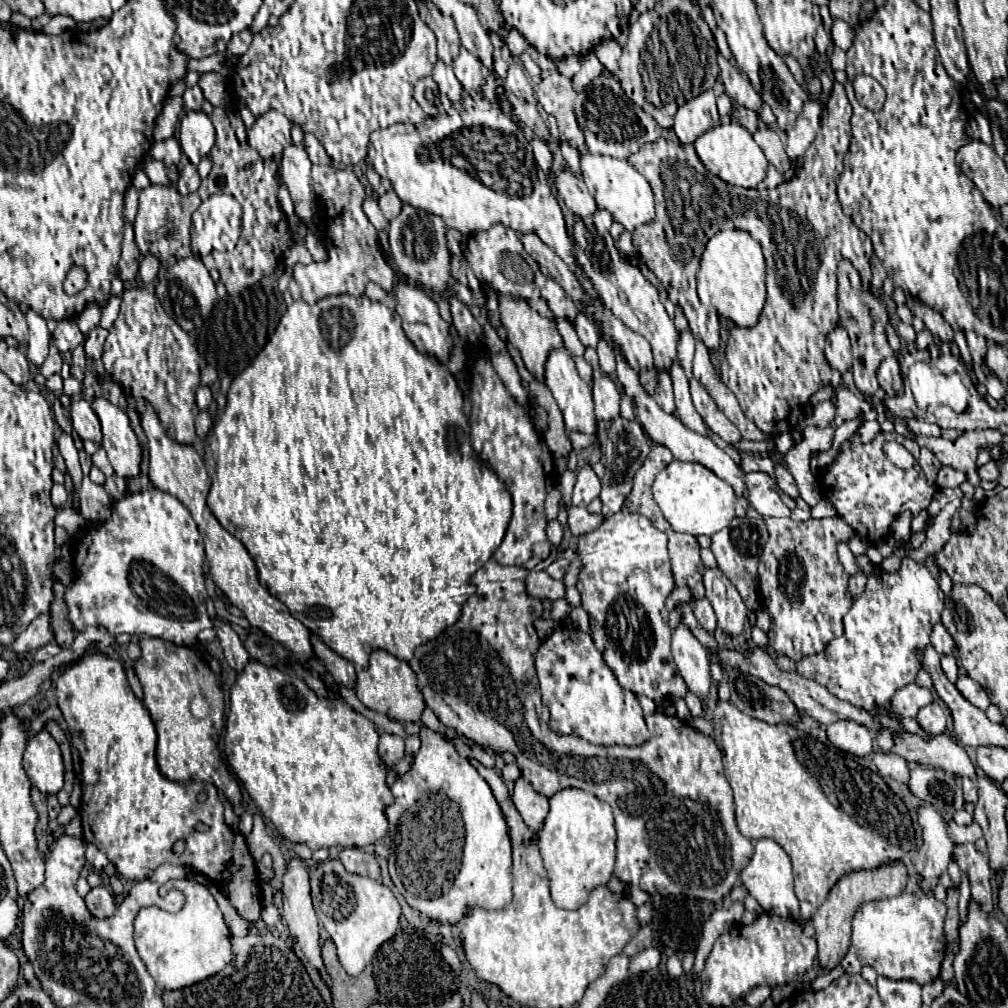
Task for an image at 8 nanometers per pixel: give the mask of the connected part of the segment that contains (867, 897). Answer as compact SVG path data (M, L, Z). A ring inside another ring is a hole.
M904 862L882 864L874 870L856 870L856 872L850 872L846 876L842 876L834 884L834 888L830 890L826 902L812 916L812 922L814 922L814 928L816 928L820 966L826 968L826 970L832 970L846 956L848 946L850 946L850 922L852 922L852 916L854 916L854 902L870 902L870 900L898 896L898 894L904 892L906 882L908 882L908 870L906 870Z

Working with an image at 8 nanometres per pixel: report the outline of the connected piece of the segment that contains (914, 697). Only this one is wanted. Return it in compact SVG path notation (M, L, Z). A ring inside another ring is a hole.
M908 684L904 688L900 688L894 698L892 698L892 706L900 716L910 716L916 718L918 710L928 706L934 700L932 692L928 688L922 688L918 684Z

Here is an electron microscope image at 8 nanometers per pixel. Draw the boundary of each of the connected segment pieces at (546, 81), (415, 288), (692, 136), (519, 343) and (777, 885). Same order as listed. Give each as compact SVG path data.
M558 70L540 72L540 82L536 84L538 104L544 108L546 114L556 118L558 128L568 138L568 142L580 152L584 152L586 150L584 136L574 114L576 96L578 92L572 86L572 78L560 74Z
M396 282L390 290L390 294L396 300L396 312L402 318L402 328L406 332L406 336L414 342L414 346L420 352L426 352L430 356L436 356L440 362L446 364L450 350L454 346L454 338L448 332L448 324L440 318L438 314L438 304L434 302L434 298L430 294L426 294L426 290L418 284L408 284L408 282Z
M708 90L678 108L672 130L682 144L688 144L718 124L720 120L716 110L716 96L712 90Z
M498 294L498 302L500 302L502 326L508 332L508 340L520 350L526 368L536 378L544 378L544 362L546 362L550 350L562 346L562 336L556 328L556 322L546 316L540 316L524 298L520 298L516 294Z
M770 838L754 840L754 856L750 858L748 866L742 870L740 878L742 878L748 894L754 896L766 912L780 914L780 916L792 918L792 920L798 918L800 906L798 906L798 898L794 896L794 880L792 880L790 858L782 850L782 846L778 846L774 840L770 840Z

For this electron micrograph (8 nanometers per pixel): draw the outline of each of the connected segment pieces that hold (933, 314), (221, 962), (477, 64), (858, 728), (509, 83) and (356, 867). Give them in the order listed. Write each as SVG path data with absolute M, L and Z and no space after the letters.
M908 295L906 306L912 310L912 314L914 314L914 316L920 316L920 318L924 320L926 328L928 328L932 334L936 334L942 342L950 344L950 342L954 340L954 330L952 330L952 326L942 318L942 314L940 314L940 312L932 310L930 306L922 304L920 300L914 300L910 295Z
M188 878L170 880L170 890L172 888L180 890L186 898L182 910L172 914L158 906L148 906L142 908L134 920L138 954L162 990L178 990L202 982L204 978L220 972L232 960L230 932L210 892Z
M460 48L460 54L452 62L452 68L454 68L456 78L464 86L464 90L468 90L470 94L480 90L480 86L484 82L484 74L482 74L482 62L474 54Z
M836 720L828 724L828 740L838 750L854 756L872 754L872 732L854 720Z
M512 64L508 68L508 76L506 76L506 88L520 100L524 102L530 102L530 104L536 104L536 98L534 98L534 88L530 84L530 80L526 78L524 70L520 64Z
M344 848L344 850L340 850L338 858L350 874L360 874L360 876L368 876L372 880L380 880L380 866L372 854L366 854L366 852L360 852L354 848Z

